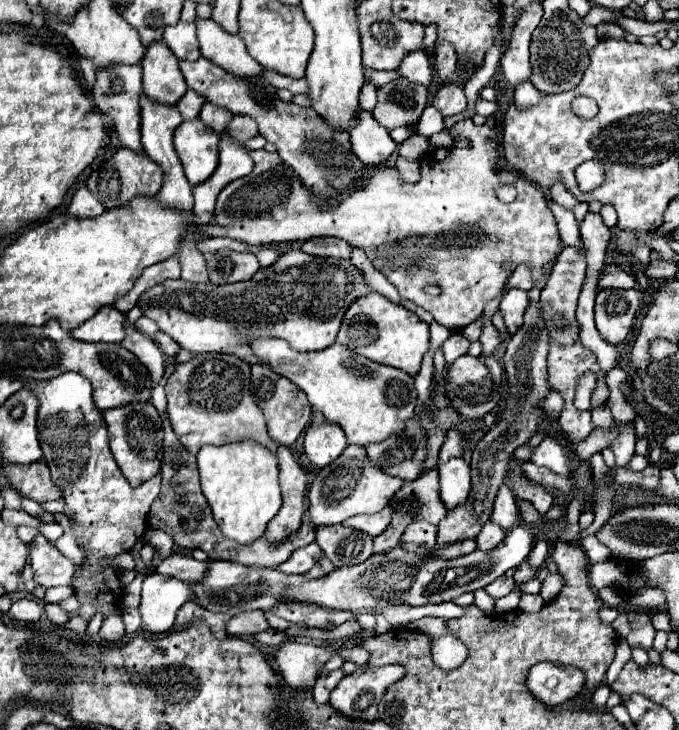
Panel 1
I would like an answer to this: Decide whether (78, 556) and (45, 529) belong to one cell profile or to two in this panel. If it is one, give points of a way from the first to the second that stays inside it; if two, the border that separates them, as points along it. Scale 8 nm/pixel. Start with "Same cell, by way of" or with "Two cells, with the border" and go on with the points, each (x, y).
Two cells, with the border (52, 543), (53, 541), (58, 540), (58, 538), (60, 538), (62, 534), (64, 534), (64, 529), (62, 528), (62, 525), (56, 522)

